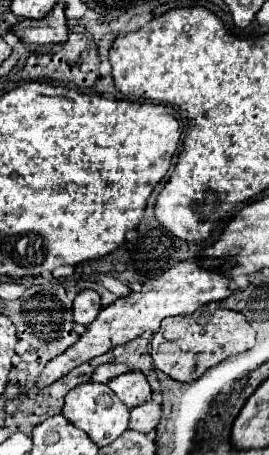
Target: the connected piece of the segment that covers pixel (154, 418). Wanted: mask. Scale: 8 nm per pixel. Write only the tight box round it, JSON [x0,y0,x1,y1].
[130,400,162,434]

